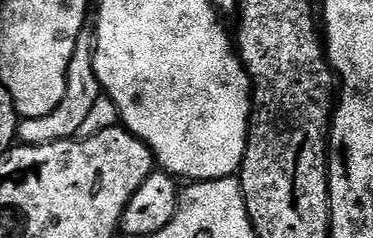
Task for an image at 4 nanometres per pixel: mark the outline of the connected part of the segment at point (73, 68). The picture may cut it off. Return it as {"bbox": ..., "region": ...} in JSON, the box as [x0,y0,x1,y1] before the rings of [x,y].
{"bbox":[17,32,100,146],"region":[[[83,32],[76,40],[76,52],[72,52],[72,60],[68,64],[68,76],[64,88],[64,100],[48,116],[24,118],[18,123],[17,141],[23,146],[39,146],[53,142],[65,142],[79,133],[78,129],[90,118],[94,105],[100,99],[98,77],[94,71],[94,39],[95,35]]]}

